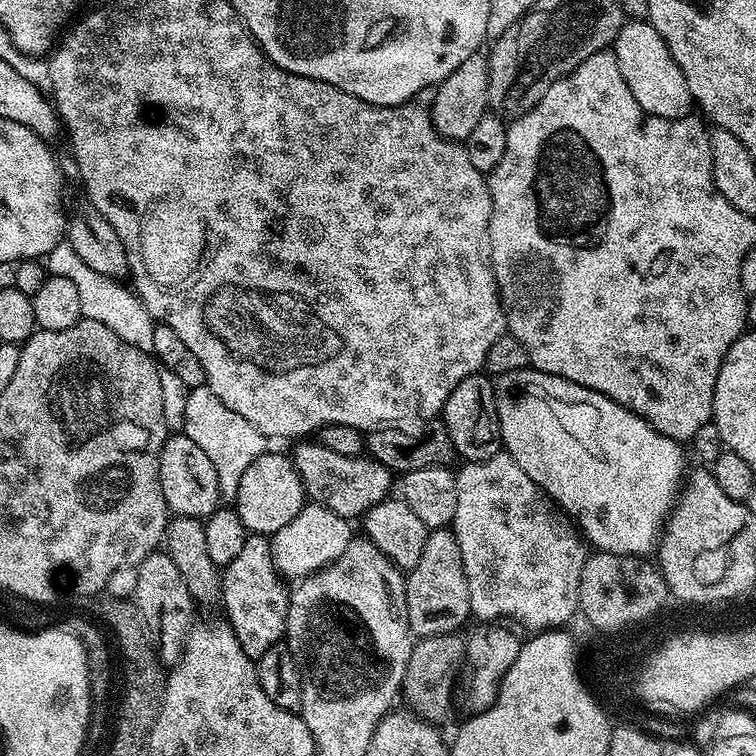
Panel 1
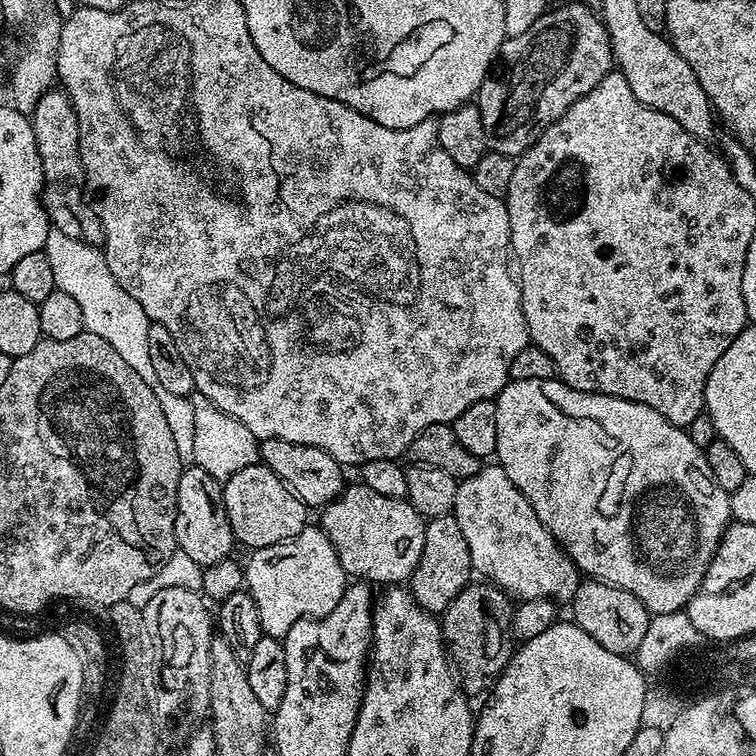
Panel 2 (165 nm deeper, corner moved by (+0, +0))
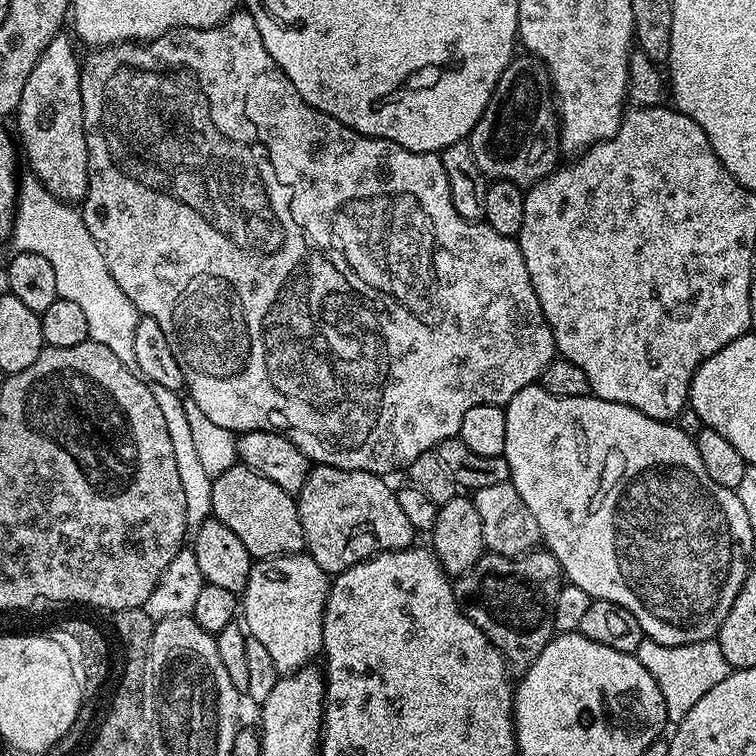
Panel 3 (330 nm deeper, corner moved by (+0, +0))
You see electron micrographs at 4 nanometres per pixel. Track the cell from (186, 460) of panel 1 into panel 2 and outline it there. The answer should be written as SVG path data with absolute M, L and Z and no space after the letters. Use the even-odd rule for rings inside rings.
M188 466L181 471L174 534L177 549L194 558L194 562L198 562L203 569L212 568L218 562L229 559L233 555L234 537L230 518L226 518L224 509L224 489L221 481L206 474L206 470Z

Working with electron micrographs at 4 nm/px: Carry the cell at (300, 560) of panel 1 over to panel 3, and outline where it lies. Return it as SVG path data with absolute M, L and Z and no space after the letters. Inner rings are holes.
M307 554L271 556L256 560L242 593L242 624L248 636L258 638L274 661L277 673L309 667L324 647L324 607L330 577Z

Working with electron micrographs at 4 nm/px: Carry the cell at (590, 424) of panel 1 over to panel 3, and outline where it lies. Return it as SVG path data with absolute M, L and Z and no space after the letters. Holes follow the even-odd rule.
M539 383L518 390L518 394L508 400L504 413L506 450L503 456L510 466L510 482L514 490L518 490L522 502L526 502L530 514L534 514L543 547L558 561L567 583L586 590L593 600L614 602L630 610L630 614L638 618L638 626L645 637L664 646L682 646L713 639L719 633L726 614L730 614L730 606L734 606L734 598L738 598L738 590L742 590L744 579L750 571L748 559L752 556L754 534L750 530L750 518L746 518L746 510L735 491L718 486L718 482L706 474L706 466L702 466L702 458L698 458L695 439L687 436L675 423L655 420L625 404L615 404L591 394L578 398L558 398L558 394L550 394Z

